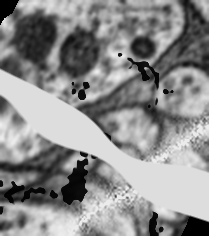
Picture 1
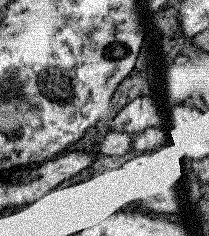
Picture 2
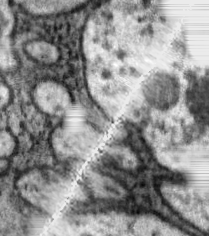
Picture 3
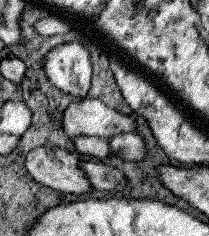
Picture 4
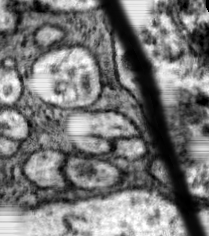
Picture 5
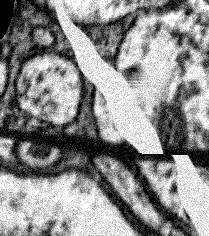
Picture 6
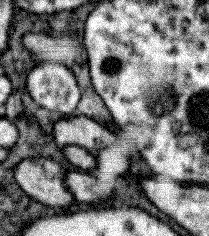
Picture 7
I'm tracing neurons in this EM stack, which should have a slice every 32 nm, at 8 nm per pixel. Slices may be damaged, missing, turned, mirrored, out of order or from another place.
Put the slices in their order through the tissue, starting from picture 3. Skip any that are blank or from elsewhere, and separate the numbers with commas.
3, 4, 7, 1, 2, 5, 6

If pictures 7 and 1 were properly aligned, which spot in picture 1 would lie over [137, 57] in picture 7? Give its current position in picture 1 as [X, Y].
[123, 28]

